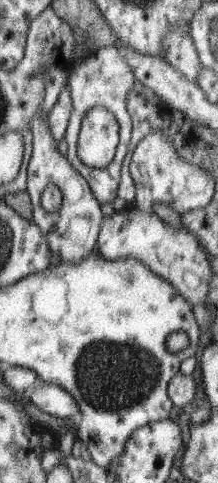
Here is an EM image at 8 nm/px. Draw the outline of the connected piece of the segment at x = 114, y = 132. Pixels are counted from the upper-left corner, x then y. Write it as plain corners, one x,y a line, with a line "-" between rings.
98,106
84,113
77,141
77,153
86,165
104,169
115,157
121,140
118,120
110,111

